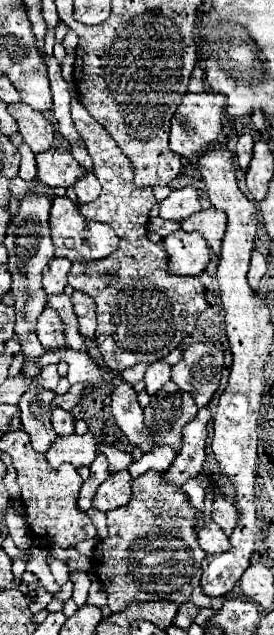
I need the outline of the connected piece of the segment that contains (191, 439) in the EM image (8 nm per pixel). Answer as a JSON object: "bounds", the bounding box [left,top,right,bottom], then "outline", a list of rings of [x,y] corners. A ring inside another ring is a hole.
{"bounds":[165,407,211,487],"outline":[[[207,407],[199,409],[197,417],[185,425],[183,431],[183,447],[175,457],[171,469],[165,473],[165,481],[181,487],[187,479],[197,477],[201,473],[201,465],[205,461],[205,439],[207,439],[207,423],[211,419],[211,411]]]}

